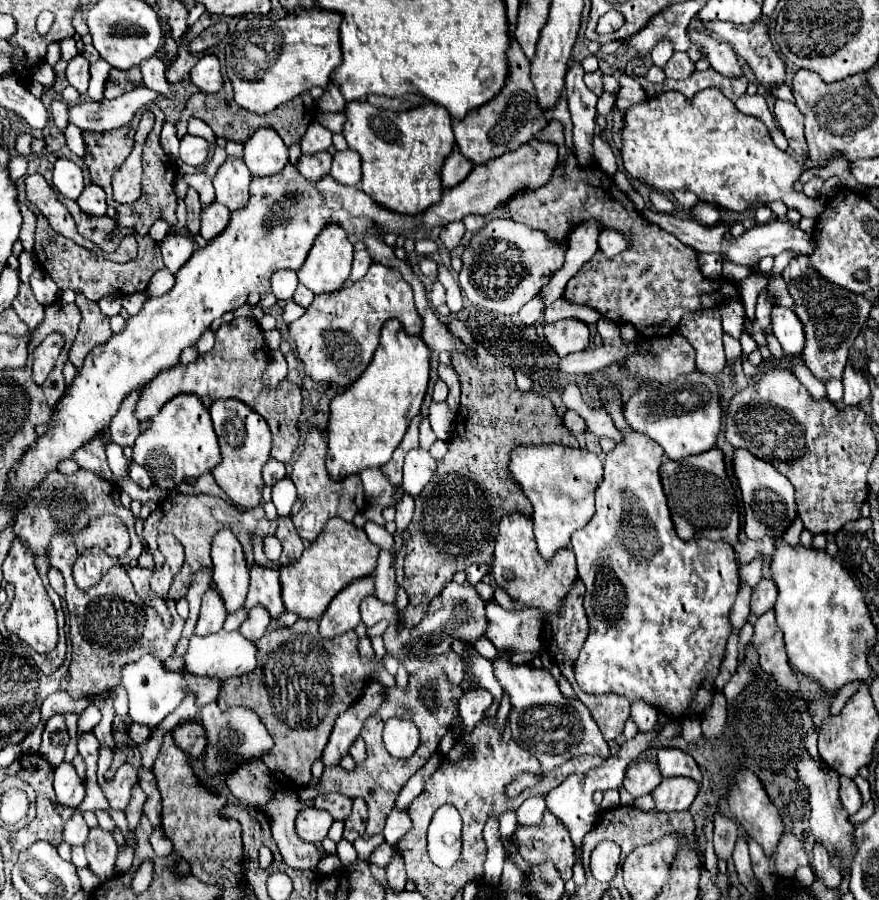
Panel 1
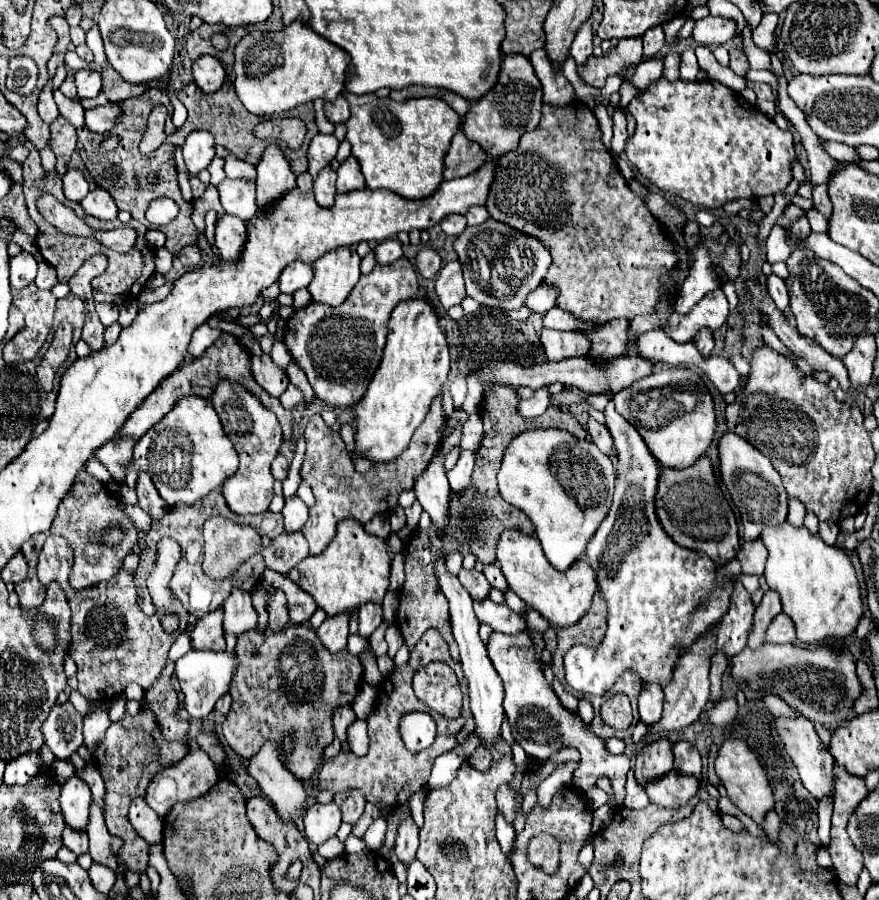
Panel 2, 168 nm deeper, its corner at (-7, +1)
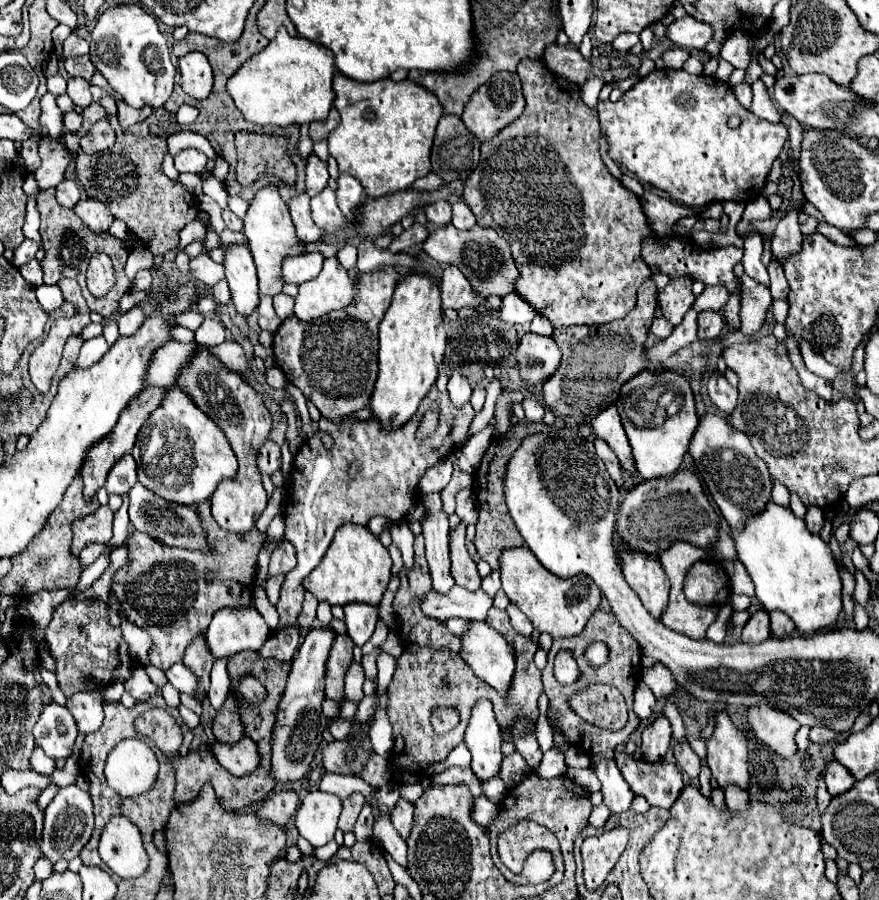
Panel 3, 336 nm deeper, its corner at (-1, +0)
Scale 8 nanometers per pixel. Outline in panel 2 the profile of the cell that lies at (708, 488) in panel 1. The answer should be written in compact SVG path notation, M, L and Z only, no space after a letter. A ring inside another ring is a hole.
M703 455L685 469L667 467L661 471L659 491L657 491L657 513L667 535L673 537L681 547L709 555L715 563L727 563L735 559L739 551L739 529L735 513L725 499L725 493L719 491L715 469L711 457Z

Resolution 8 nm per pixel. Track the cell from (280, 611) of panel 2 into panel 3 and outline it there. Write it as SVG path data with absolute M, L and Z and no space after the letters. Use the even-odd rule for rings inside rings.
M437 386L431 388L431 392L423 398L423 404L419 404L419 412L415 412L415 416L411 416L411 420L407 420L407 424L395 428L395 430L385 430L383 424L379 424L377 418L369 418L369 420L357 420L355 416L347 418L345 420L345 428L343 432L339 432L339 428L335 428L335 424L331 424L329 420L321 418L319 420L319 430L307 438L297 456L295 456L295 462L293 462L293 472L291 472L291 492L289 492L289 500L285 504L285 512L283 512L283 520L285 520L285 538L295 546L297 550L297 566L285 574L285 582L283 582L283 588L281 588L281 600L277 604L277 612L279 612L279 618L281 618L281 624L283 626L295 626L297 624L297 616L301 612L301 604L303 604L303 596L305 596L305 588L301 586L303 578L307 574L311 574L317 564L321 562L321 558L325 556L331 540L333 540L333 534L339 526L347 524L347 522L355 522L355 524L367 524L371 516L383 516L391 522L401 522L411 506L417 502L417 484L421 480L421 476L433 468L437 462L449 458L455 450L457 450L457 442L455 442L455 432L459 432L459 448L467 442L469 438L469 426L471 426L471 420L475 416L475 410L471 408L471 404L465 404L461 408L453 406L451 400L449 400L449 394L447 392L439 392ZM433 402L439 402L443 412L441 412L441 420L439 420L439 428L435 430L435 434L425 440L423 444L417 444L415 440L415 430L417 430L417 424L421 422L423 414L429 410L429 406ZM321 434L329 434L333 438L333 448L325 448L323 442L321 442ZM351 462L357 462L361 466L361 470L357 472L355 478L349 478L349 466Z

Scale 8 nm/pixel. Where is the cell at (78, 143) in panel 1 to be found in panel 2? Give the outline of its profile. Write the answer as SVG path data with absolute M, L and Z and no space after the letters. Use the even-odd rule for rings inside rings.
M59 89L54 90L53 96L55 101L57 101L57 107L59 107L59 113L67 119L67 121L71 121L77 129L79 127L85 127L85 119L83 119L83 113L85 113L85 109L77 103L77 101L73 101L73 99L67 99Z

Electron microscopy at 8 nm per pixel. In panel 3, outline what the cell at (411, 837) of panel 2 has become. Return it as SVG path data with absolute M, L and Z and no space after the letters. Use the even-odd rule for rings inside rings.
M399 798L397 806L395 806L393 812L391 812L393 826L395 826L395 830L397 830L403 838L407 838L409 832L411 832L411 824L413 824L413 810L415 810L413 802L409 802L409 800L405 800L405 798Z

